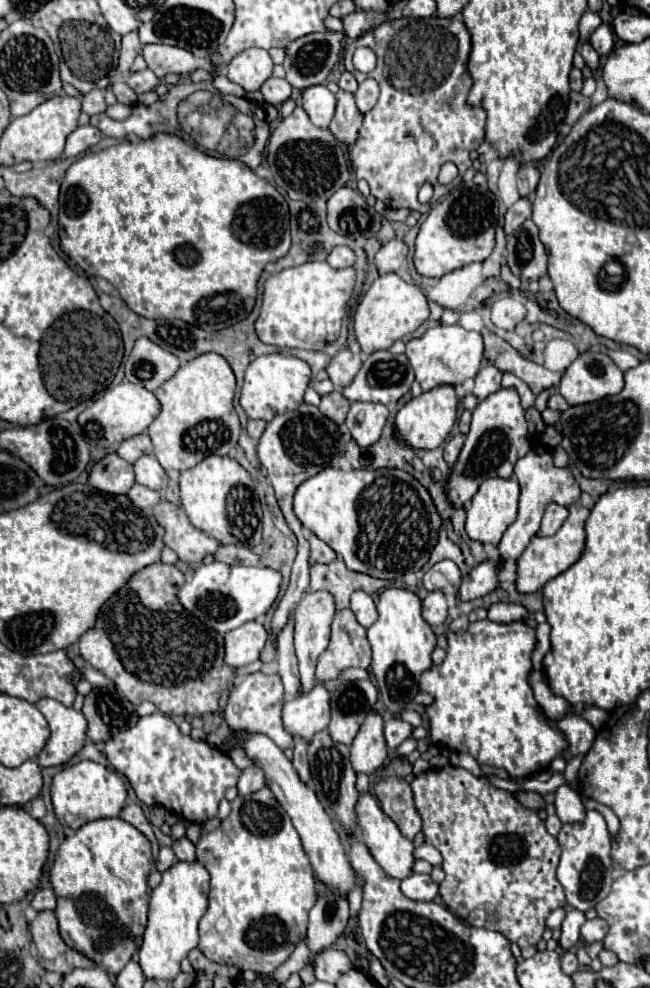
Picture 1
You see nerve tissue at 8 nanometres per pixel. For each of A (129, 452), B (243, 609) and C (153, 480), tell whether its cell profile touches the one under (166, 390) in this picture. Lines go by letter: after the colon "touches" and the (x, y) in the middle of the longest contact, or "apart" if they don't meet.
A: touches (150, 442)
B: apart
C: touches (160, 464)

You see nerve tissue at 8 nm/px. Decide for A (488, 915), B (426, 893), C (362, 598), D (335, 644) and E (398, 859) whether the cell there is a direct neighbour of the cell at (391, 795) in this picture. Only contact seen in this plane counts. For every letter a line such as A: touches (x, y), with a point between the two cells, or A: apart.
A: touches (416, 807)
B: apart
C: apart
D: apart
E: touches (389, 817)

